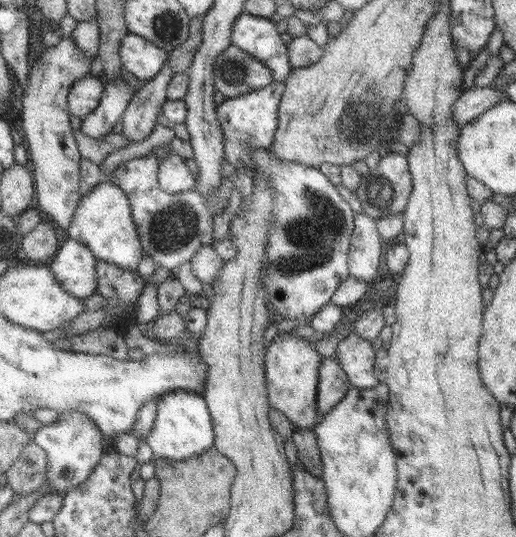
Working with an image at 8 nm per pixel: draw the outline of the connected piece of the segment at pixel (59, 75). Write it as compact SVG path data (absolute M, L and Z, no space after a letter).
M72 35L61 39L56 46L47 48L42 55L43 58L32 65L26 93L21 93L19 97L23 121L21 127L25 133L28 160L35 173L38 208L46 218L69 231L82 199L80 183L83 158L80 157L70 125L72 114L68 100L75 82L92 71L94 56L86 56Z

